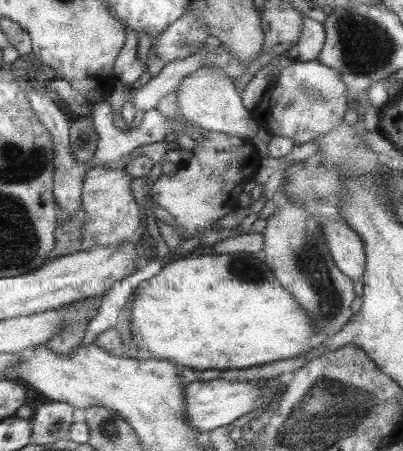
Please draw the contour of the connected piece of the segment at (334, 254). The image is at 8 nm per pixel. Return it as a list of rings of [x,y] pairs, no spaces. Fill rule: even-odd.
[[[340,218],[321,224],[329,254],[337,268],[355,282],[363,278],[366,254],[361,238]]]

